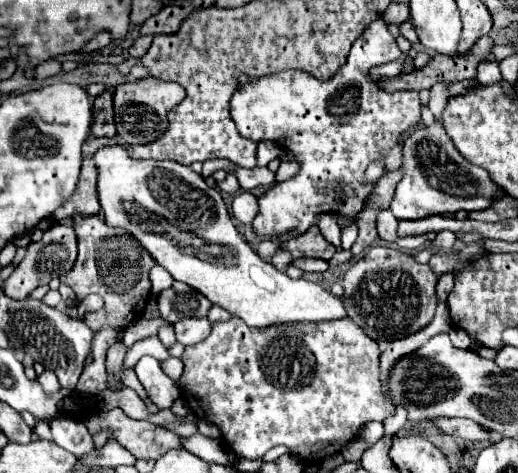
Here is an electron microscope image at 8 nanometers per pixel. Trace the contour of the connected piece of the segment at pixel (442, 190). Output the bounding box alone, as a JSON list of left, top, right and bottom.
[390,119,496,219]

